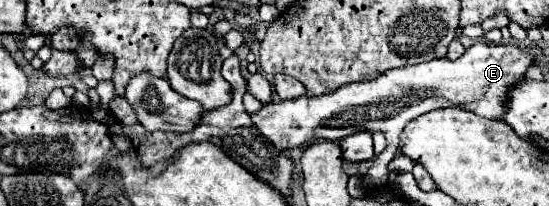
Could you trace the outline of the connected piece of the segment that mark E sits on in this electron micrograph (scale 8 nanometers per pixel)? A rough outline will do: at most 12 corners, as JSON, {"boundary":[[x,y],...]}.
{"boundary":[[480,41],[328,95],[264,105],[280,151],[384,131],[364,179],[388,181],[408,121],[440,107],[502,119],[532,57]]}

